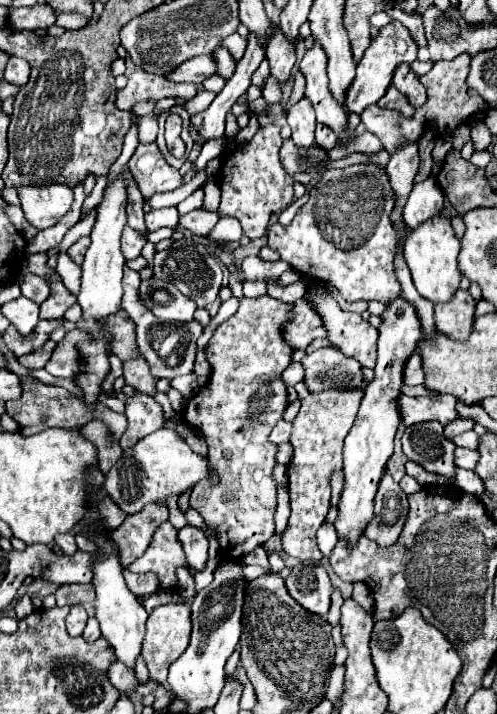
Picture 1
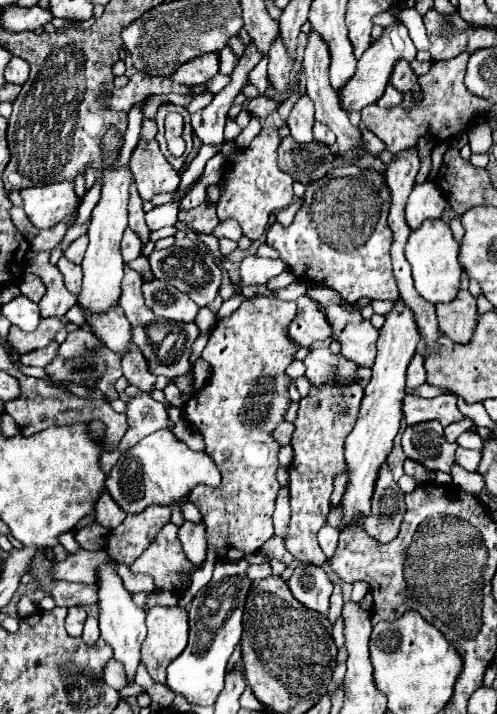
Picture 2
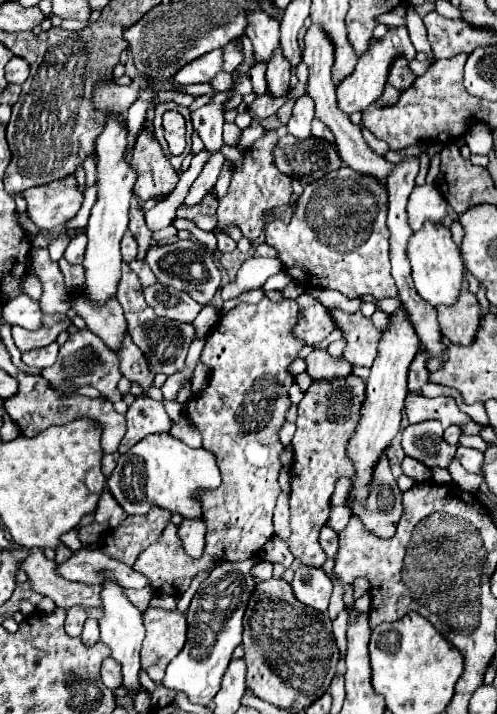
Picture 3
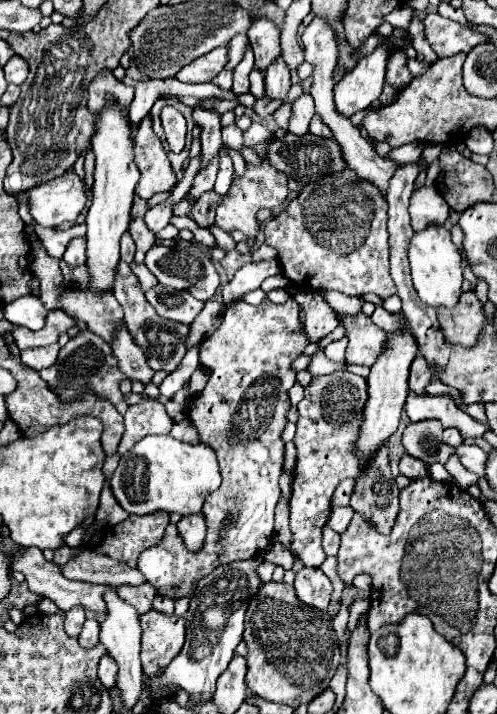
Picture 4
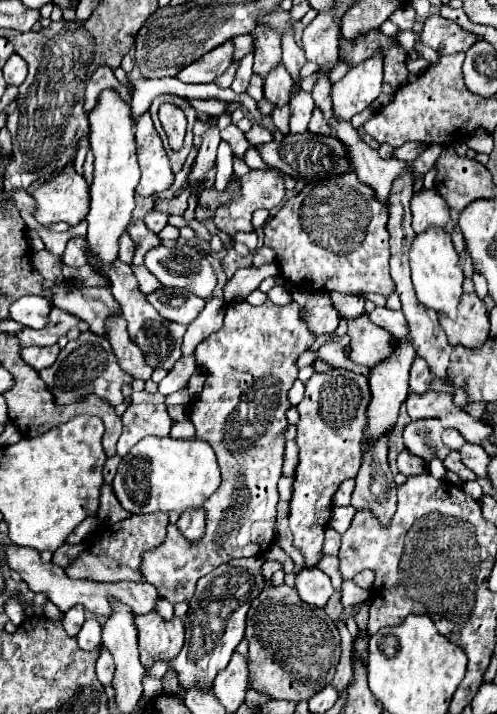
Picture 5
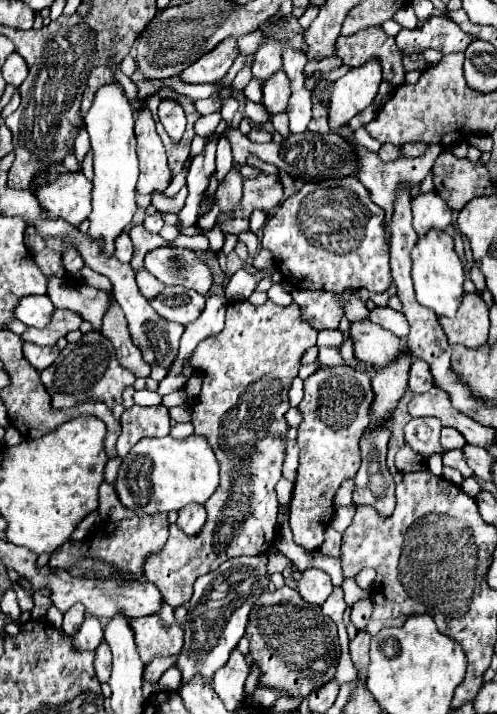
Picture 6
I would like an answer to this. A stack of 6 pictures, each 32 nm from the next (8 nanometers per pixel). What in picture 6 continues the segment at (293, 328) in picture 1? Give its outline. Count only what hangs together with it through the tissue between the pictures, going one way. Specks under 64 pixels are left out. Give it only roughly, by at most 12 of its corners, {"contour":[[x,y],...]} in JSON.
{"contour":[[292,290],[316,330],[338,328],[356,290]]}

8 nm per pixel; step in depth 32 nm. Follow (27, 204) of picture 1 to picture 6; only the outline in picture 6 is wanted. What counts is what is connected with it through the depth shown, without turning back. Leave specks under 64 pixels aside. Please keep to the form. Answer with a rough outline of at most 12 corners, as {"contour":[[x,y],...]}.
{"contour":[[64,172],[34,194],[50,216],[80,224],[92,212],[92,182]]}

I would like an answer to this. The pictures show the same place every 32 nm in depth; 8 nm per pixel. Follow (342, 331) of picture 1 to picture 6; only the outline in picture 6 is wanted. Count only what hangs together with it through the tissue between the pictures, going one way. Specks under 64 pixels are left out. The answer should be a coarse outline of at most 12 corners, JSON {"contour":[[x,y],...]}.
{"contour":[[352,322],[356,358],[380,368],[398,360],[402,338],[372,324]]}

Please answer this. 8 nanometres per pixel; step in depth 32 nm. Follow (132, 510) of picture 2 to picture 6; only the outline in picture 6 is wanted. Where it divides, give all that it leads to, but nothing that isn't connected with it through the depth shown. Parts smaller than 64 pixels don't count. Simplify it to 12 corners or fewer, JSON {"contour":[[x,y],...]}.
{"contour":[[204,436],[144,438],[116,492],[140,512],[204,504],[218,462]]}

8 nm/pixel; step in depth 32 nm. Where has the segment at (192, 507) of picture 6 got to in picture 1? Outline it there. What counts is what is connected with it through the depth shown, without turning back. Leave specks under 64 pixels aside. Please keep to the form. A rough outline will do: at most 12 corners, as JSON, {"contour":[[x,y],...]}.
{"contour":[[202,528],[178,530],[186,560],[194,572],[204,570],[208,538]]}

